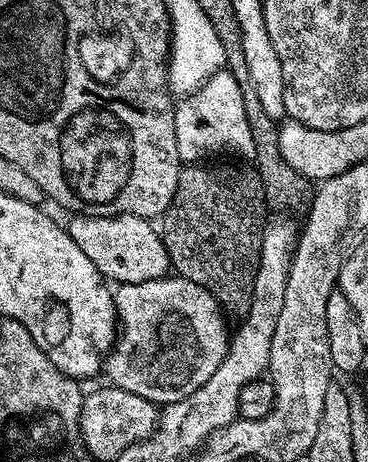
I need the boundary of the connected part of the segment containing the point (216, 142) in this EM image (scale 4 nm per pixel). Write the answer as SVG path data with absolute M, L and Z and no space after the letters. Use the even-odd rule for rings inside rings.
M227 71L211 75L194 93L182 96L173 110L175 119L175 135L182 162L201 163L212 153L234 153L237 157L252 158L257 152L255 139L251 139L251 127L247 123L247 111L243 111L243 95L239 91L239 83Z

